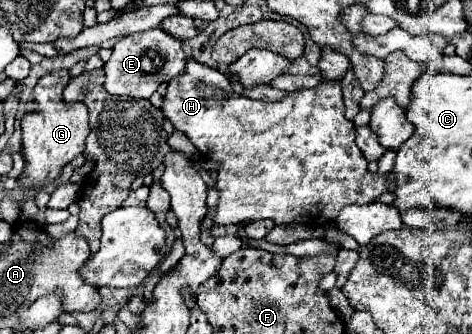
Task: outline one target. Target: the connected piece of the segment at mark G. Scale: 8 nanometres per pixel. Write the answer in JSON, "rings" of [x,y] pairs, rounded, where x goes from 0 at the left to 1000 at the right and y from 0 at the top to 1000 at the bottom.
{"rings":[[[146,213],[95,225],[74,260],[74,308],[87,320],[87,332],[57,338],[44,362],[44,392],[49,392],[44,440],[49,440],[53,500],[40,536],[53,566],[66,566],[74,554],[95,554],[100,542],[117,542],[133,512],[133,500],[180,452],[180,416],[189,404],[189,338],[180,314],[172,308],[142,314],[129,296],[146,237],[150,237]]]}

